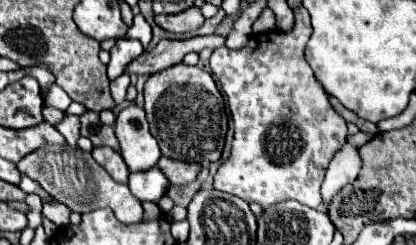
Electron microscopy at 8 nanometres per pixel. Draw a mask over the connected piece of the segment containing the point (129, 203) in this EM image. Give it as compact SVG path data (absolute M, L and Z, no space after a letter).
M43 144L41 148L29 152L21 162L17 162L17 168L25 176L33 178L57 202L63 202L71 212L85 214L97 208L111 208L123 224L137 224L143 220L141 202L127 190L125 184L117 184L113 178L109 178L109 174L93 160L93 156L81 148L71 150L67 144Z

